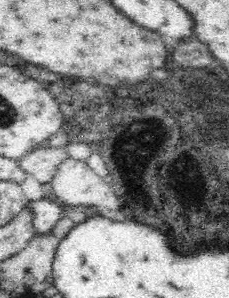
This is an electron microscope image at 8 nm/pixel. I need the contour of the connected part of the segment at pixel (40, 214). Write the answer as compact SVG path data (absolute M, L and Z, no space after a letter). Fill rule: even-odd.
M47 190L41 199L31 199L23 207L23 211L30 213L32 216L32 227L39 232L49 232L50 228L63 217L65 208L52 196Z

